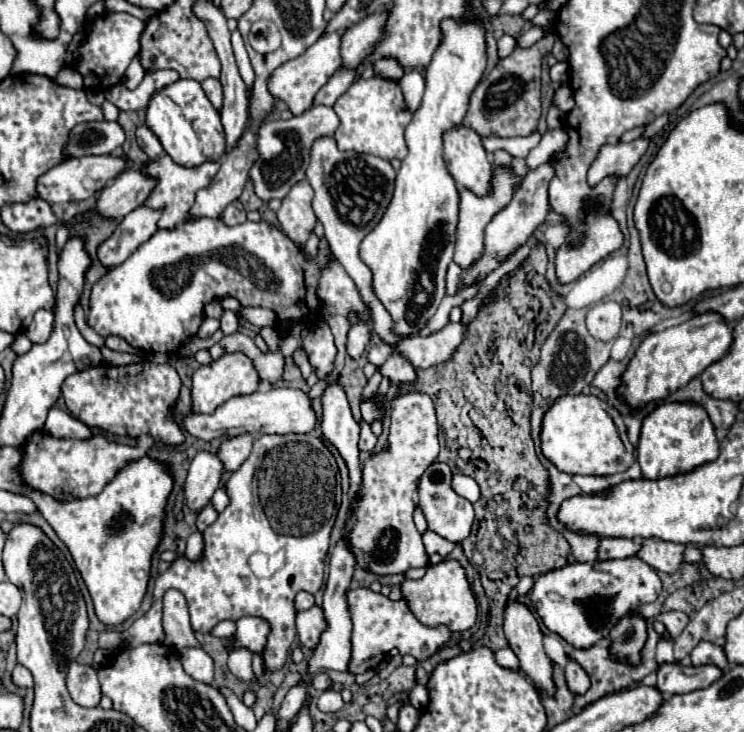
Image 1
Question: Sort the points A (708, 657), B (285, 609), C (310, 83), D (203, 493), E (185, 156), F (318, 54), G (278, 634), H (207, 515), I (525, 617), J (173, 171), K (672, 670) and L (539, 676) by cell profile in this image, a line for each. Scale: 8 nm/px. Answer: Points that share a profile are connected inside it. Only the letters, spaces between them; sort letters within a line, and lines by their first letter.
A
B G
C F
D
E
H
I L
J
K

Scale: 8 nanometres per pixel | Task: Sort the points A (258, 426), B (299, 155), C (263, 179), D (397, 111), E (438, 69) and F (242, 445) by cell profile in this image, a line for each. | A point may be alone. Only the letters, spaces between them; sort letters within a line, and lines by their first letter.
A
B C
D
E
F

